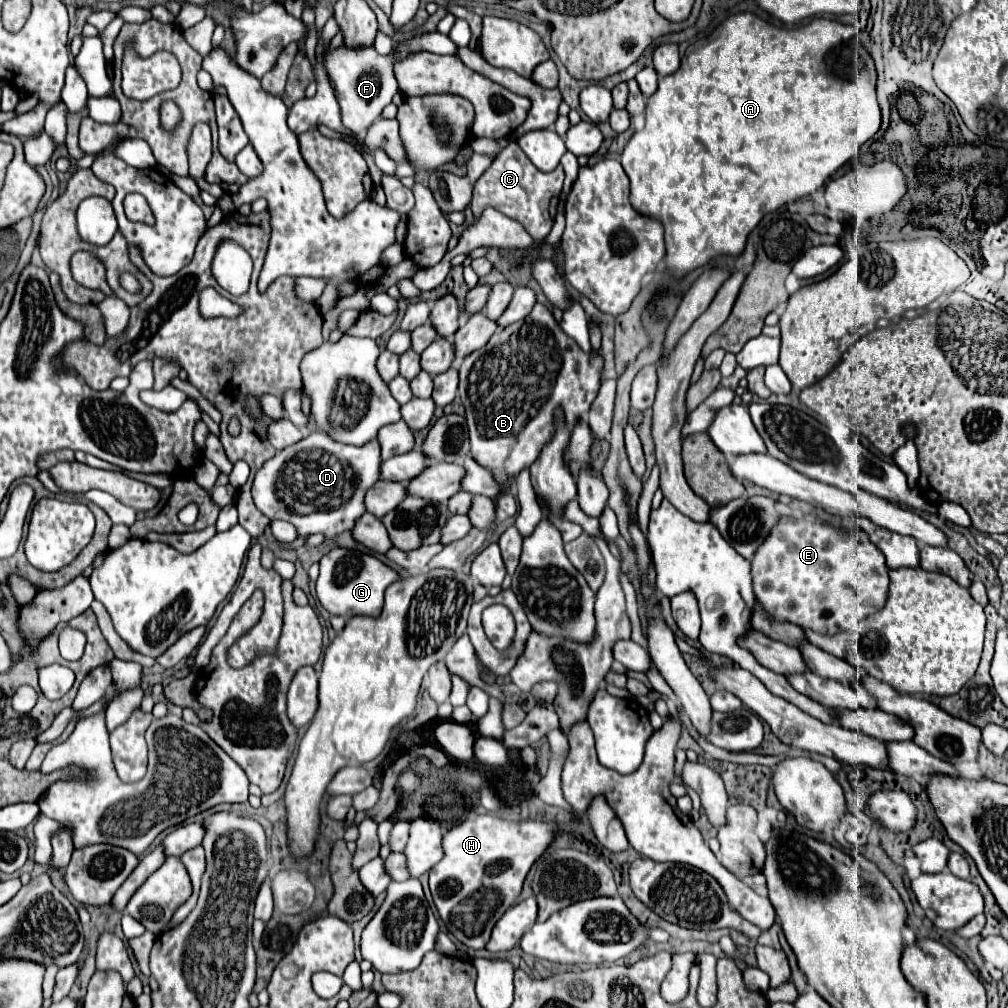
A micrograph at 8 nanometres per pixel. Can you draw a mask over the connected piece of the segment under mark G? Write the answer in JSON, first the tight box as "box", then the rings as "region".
{"box":[316,549,398,615],"region":[[[332,549],[320,559],[320,577],[316,581],[316,595],[330,615],[378,615],[382,611],[384,591],[398,579],[398,573],[372,555],[348,549]]]}

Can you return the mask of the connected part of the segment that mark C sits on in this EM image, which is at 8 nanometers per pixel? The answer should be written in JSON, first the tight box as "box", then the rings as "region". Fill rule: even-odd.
{"box":[470,141,564,267],"region":[[[508,141],[508,145],[500,151],[500,155],[496,155],[492,165],[484,171],[480,181],[476,181],[474,197],[472,197],[472,205],[470,205],[470,209],[474,213],[474,219],[478,219],[484,209],[494,207],[502,215],[518,221],[530,233],[530,237],[534,239],[534,247],[526,247],[526,249],[496,247],[500,257],[506,259],[510,263],[510,267],[520,267],[524,257],[532,249],[538,249],[544,243],[546,235],[550,233],[550,229],[554,225],[558,197],[560,197],[560,191],[562,191],[562,181],[564,181],[562,167],[556,167],[550,173],[542,173],[542,171],[534,169],[534,165],[522,153],[522,149],[518,147],[516,141]]]}

